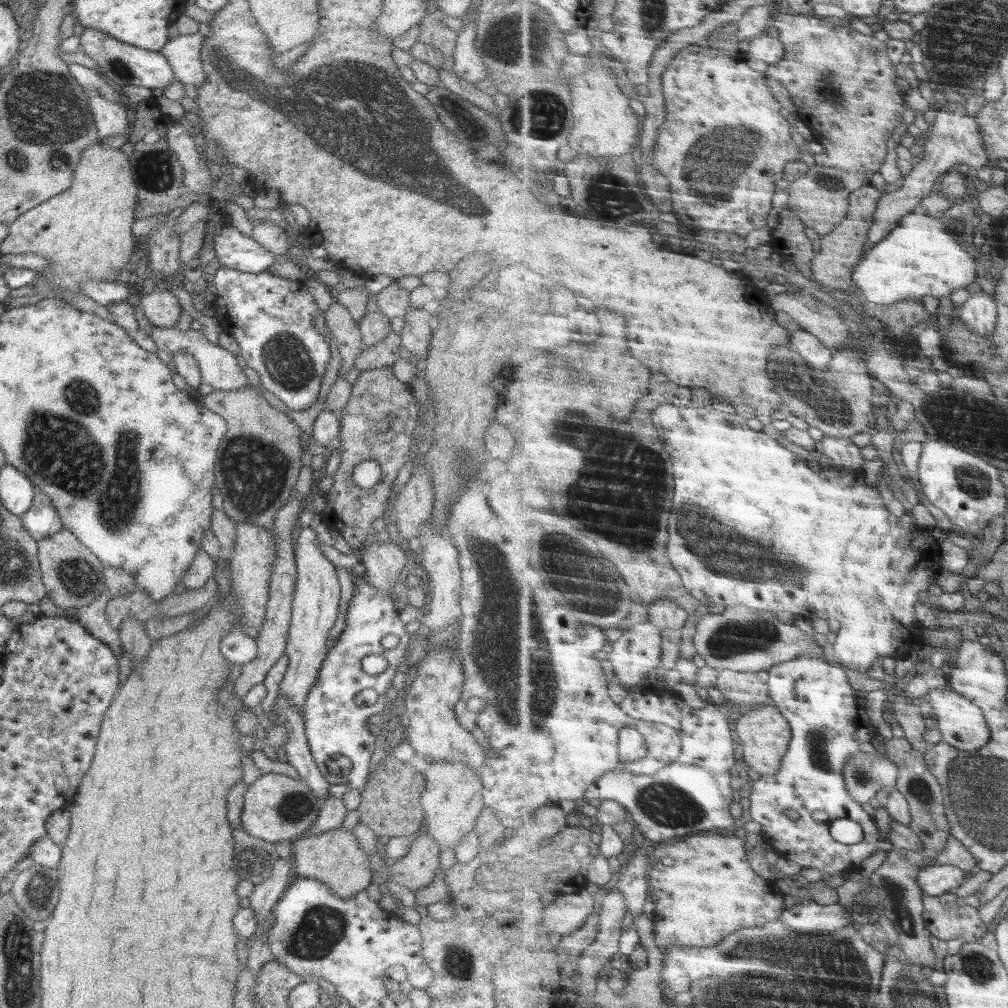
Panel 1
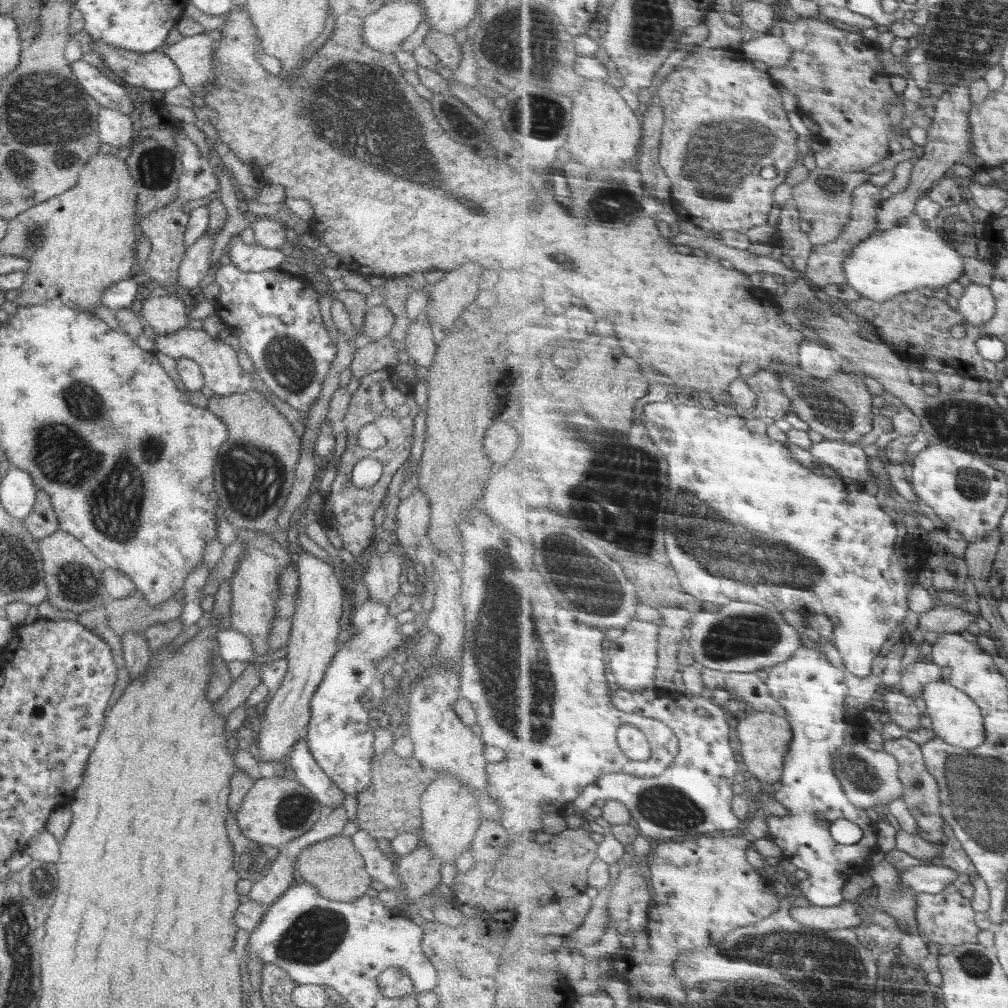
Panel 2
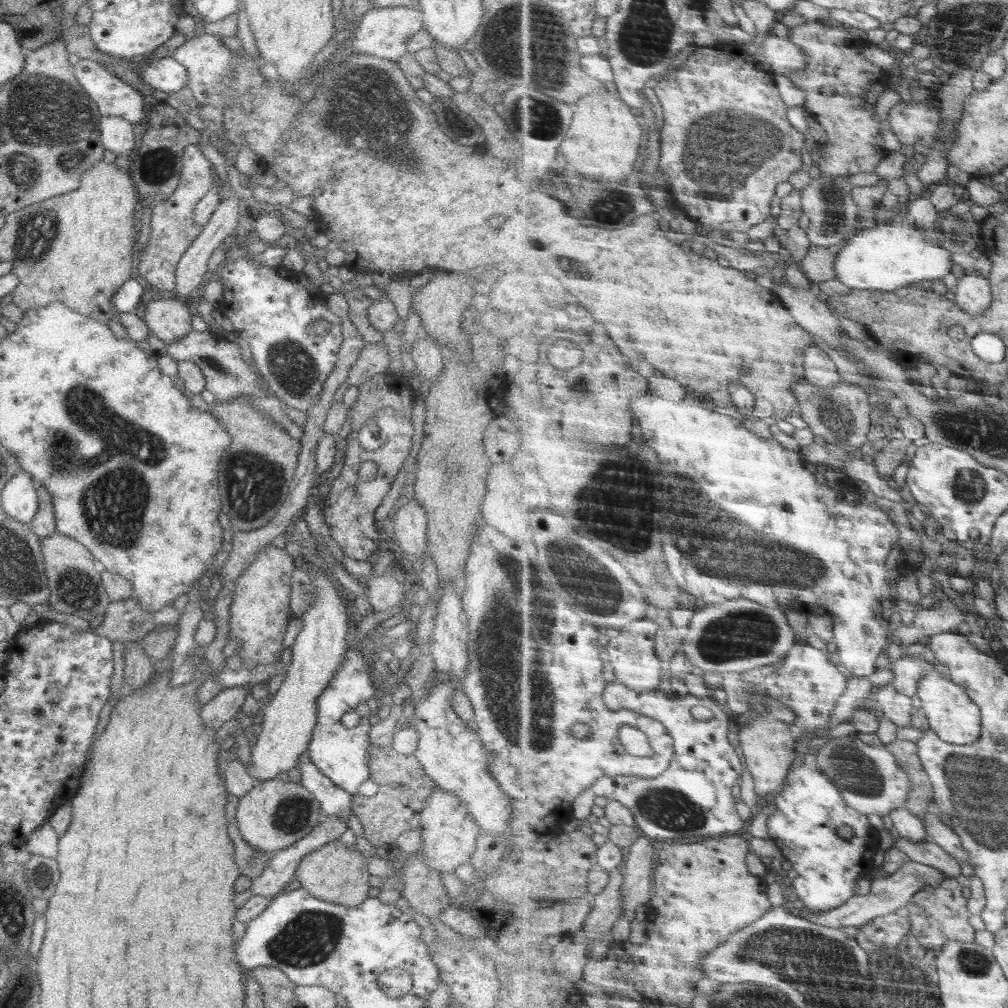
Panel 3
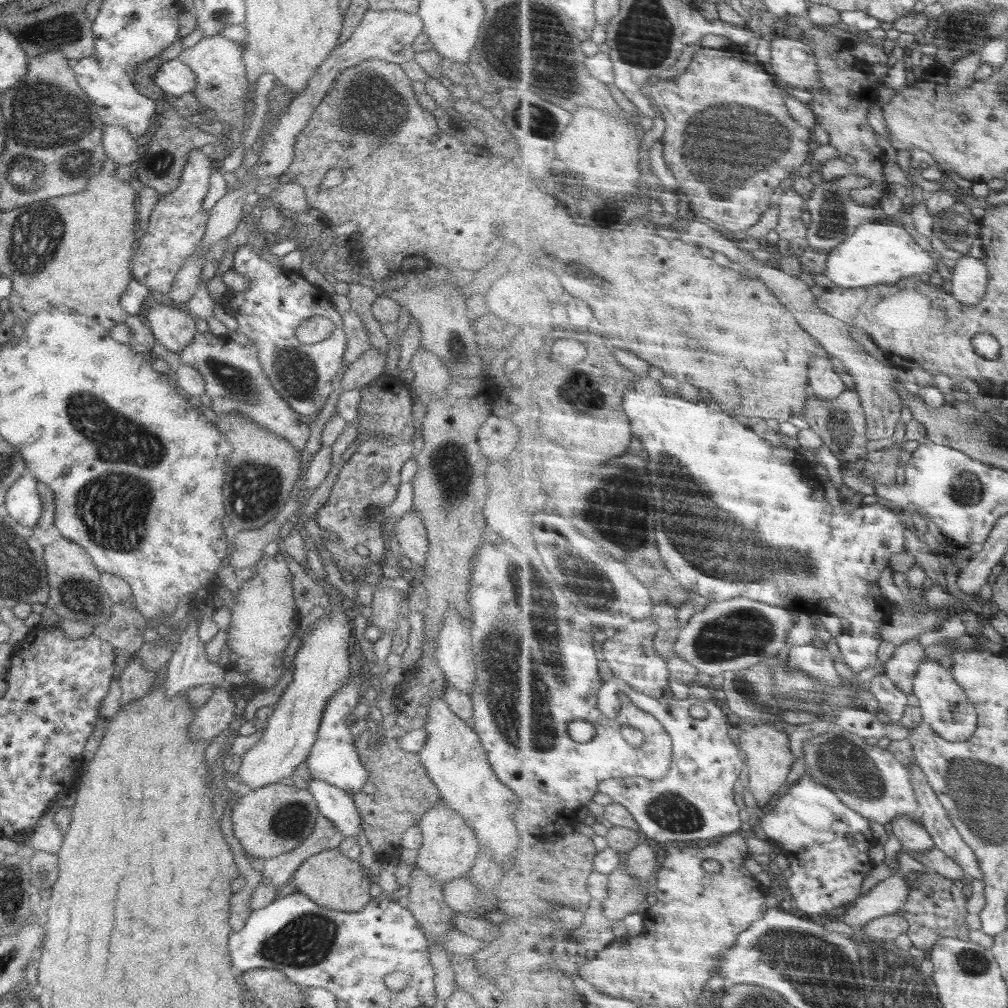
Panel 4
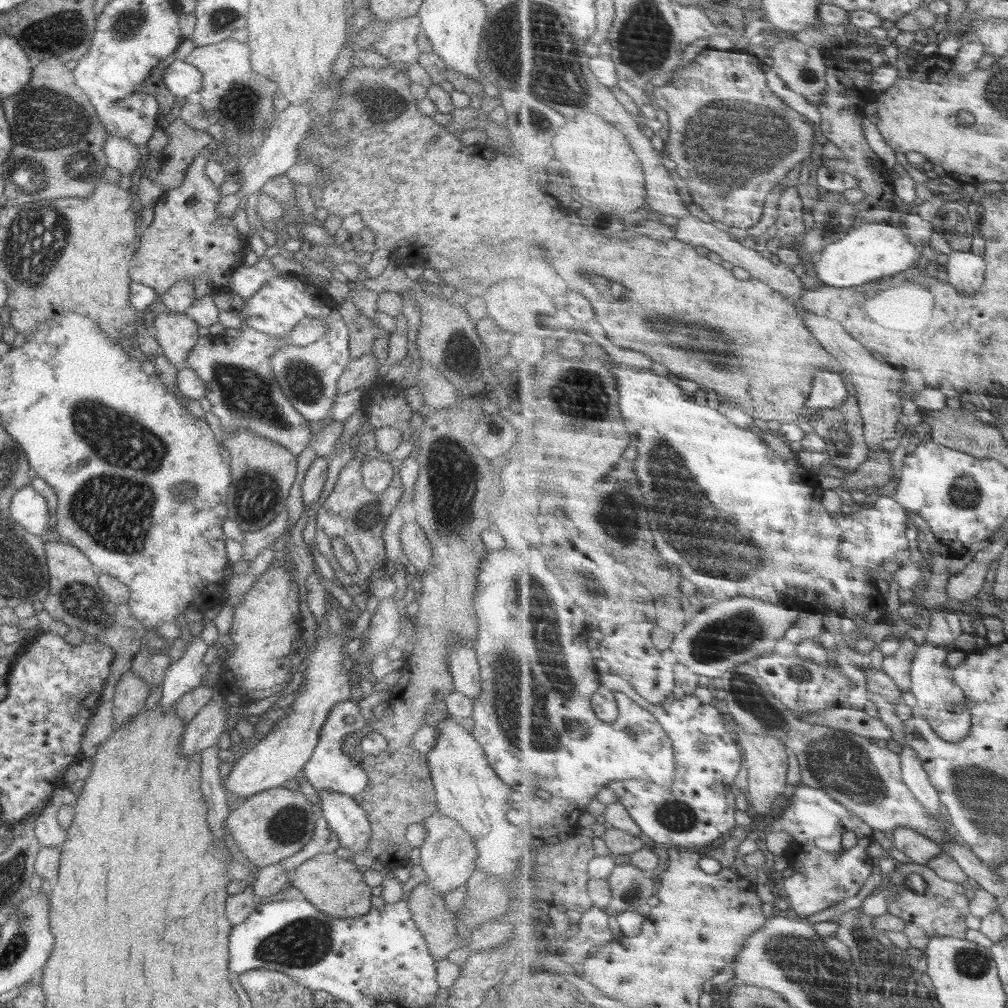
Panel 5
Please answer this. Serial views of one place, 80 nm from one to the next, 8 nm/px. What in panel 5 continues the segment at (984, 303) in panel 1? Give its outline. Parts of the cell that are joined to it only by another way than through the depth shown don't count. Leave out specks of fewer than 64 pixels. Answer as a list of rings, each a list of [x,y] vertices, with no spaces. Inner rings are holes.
[[[954,251],[947,263],[949,282],[961,292],[978,292],[986,280],[986,260],[974,252]]]

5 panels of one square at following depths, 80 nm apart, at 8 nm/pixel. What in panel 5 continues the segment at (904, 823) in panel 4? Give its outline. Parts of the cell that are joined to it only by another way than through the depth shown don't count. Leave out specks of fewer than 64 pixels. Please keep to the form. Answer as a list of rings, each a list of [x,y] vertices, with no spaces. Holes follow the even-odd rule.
[[[910,827],[897,828],[891,834],[894,845],[911,856],[914,862],[926,865],[944,852],[942,846],[933,838]]]

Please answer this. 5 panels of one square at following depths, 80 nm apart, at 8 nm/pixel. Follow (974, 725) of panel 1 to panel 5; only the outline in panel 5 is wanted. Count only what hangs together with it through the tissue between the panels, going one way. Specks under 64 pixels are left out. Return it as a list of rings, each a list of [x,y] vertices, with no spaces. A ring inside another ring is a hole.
[[[926,638],[918,649],[916,661],[912,665],[913,689],[918,700],[918,708],[926,720],[940,736],[950,743],[960,743],[970,737],[973,730],[973,710],[965,690],[957,684],[955,669],[948,666],[950,652],[944,646],[934,645]]]

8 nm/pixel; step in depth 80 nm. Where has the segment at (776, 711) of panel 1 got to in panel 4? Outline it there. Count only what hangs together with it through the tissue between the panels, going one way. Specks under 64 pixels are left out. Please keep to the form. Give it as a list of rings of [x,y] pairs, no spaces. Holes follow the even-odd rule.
[[[766,723],[745,726],[742,734],[737,739],[746,757],[747,767],[750,770],[750,781],[747,789],[752,791],[756,800],[758,800],[757,806],[762,808],[768,806],[770,800],[774,798],[774,794],[788,784],[792,766],[796,762],[796,756],[794,756],[792,748],[790,748],[790,738],[788,738],[788,734],[784,733],[778,723]]]

